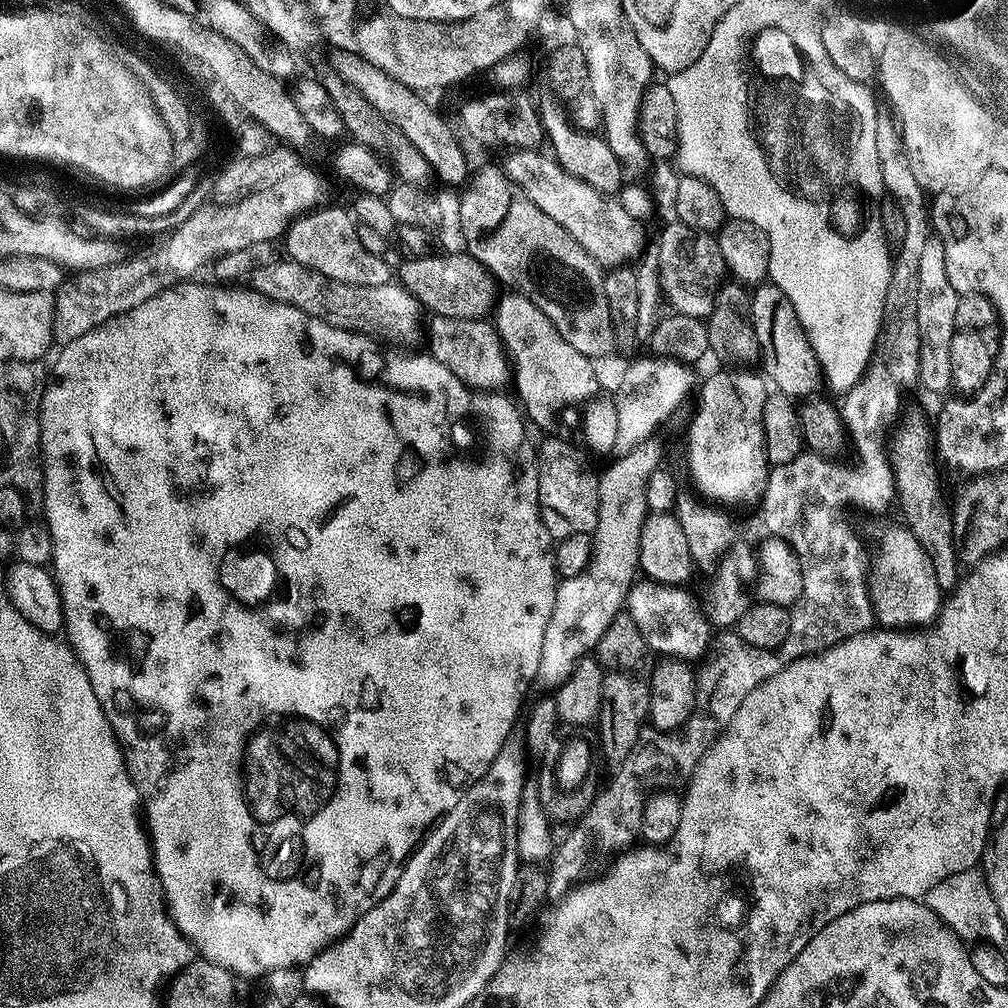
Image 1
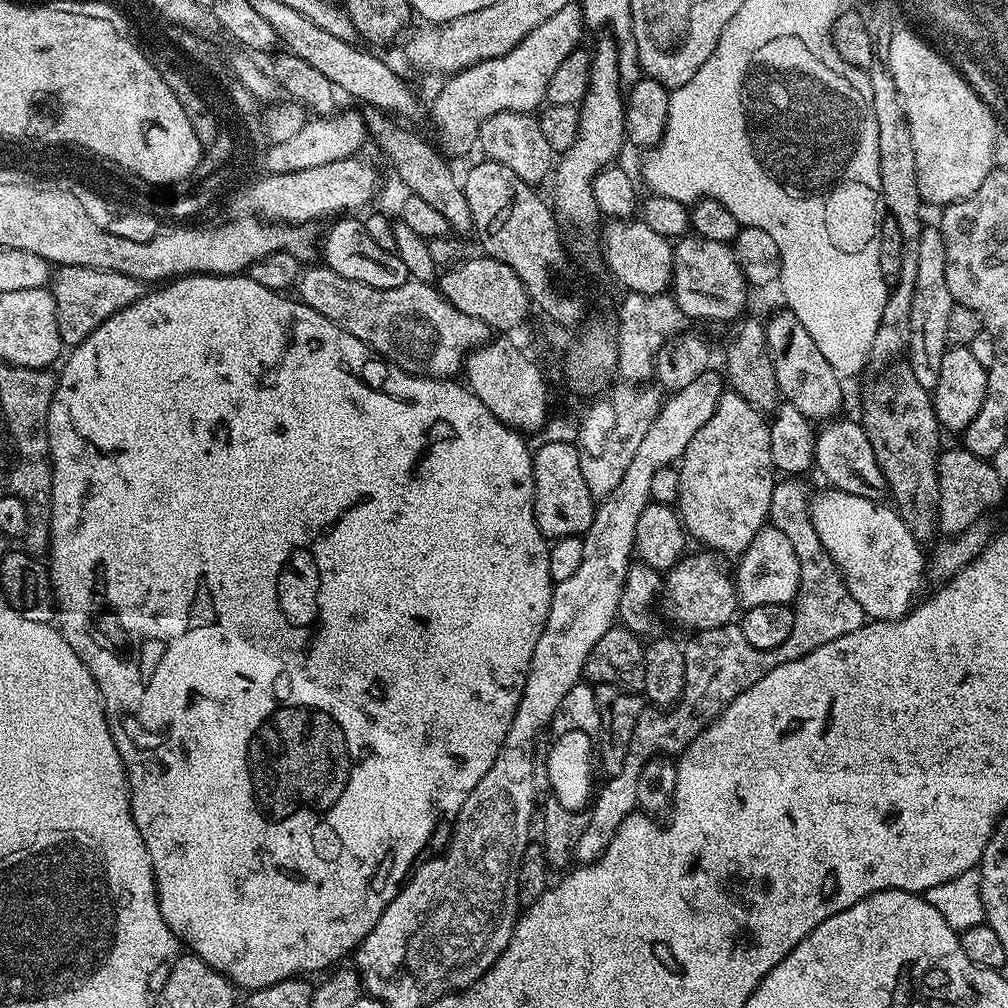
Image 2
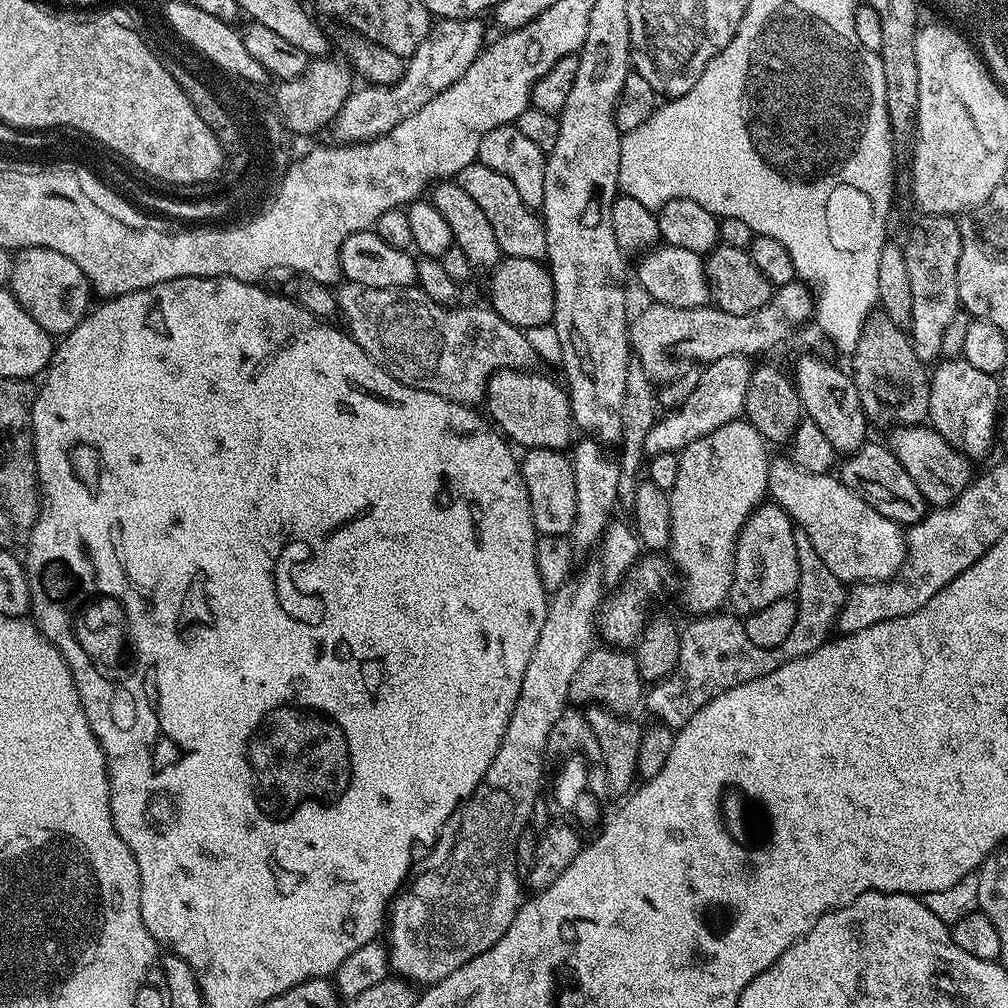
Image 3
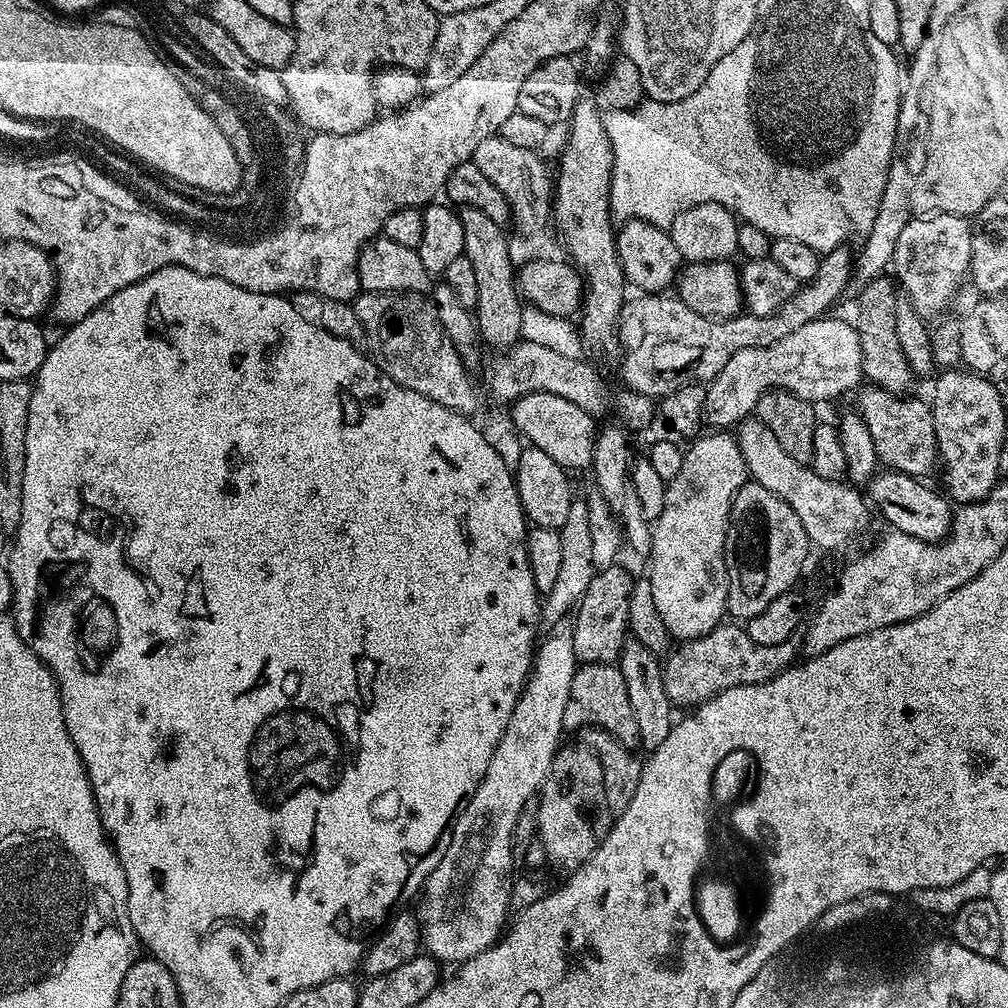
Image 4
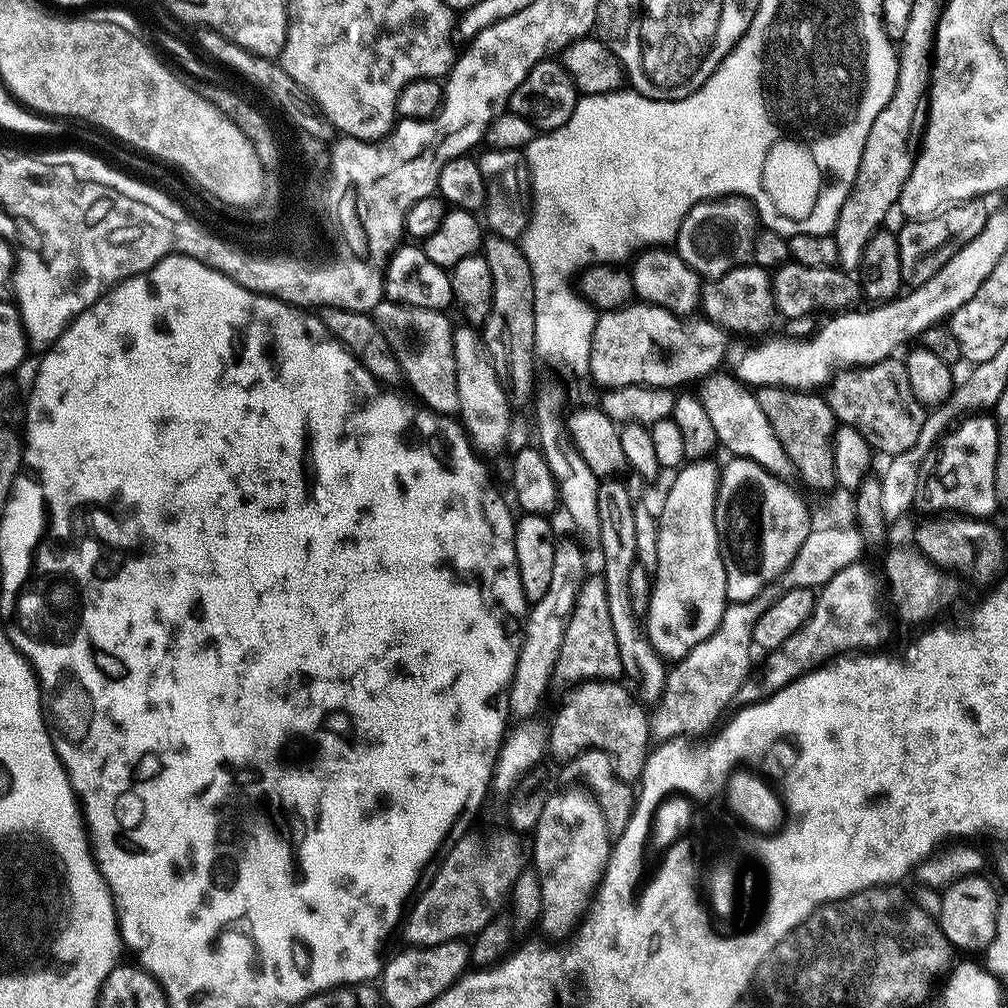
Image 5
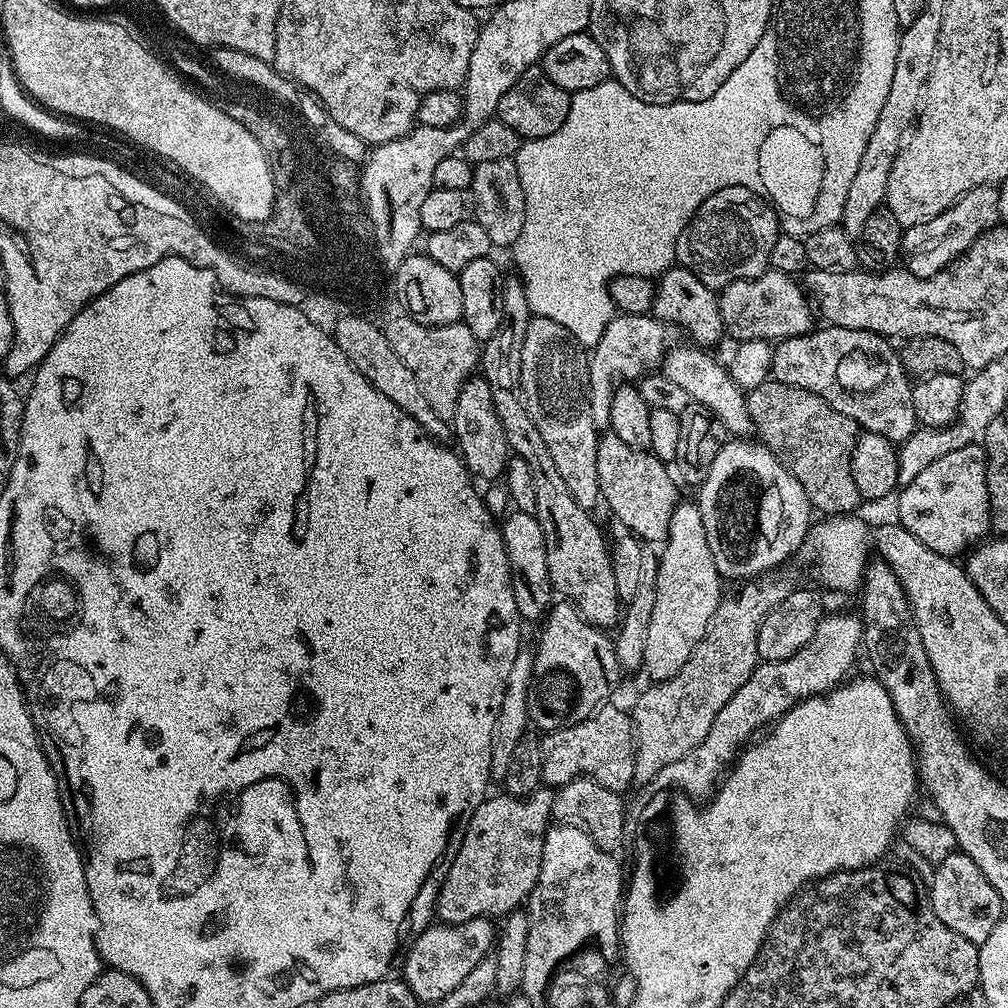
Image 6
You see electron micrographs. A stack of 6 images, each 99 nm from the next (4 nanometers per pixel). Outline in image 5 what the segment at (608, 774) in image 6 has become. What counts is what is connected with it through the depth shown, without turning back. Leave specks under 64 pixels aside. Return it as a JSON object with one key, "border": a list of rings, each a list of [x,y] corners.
{"border":[[[593,678],[575,685],[569,691],[572,693],[565,698],[560,713],[550,723],[548,752],[554,759],[567,762],[587,748],[597,748],[611,755],[618,778],[636,782],[648,761],[650,716],[645,705],[631,691],[628,693],[614,681],[612,678]]]}

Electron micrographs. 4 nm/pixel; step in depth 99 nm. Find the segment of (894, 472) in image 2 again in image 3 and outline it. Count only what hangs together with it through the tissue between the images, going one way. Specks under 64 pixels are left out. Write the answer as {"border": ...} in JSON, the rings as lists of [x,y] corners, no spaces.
{"border":[[[874,312],[867,317],[850,360],[850,375],[871,425],[903,426],[923,423],[927,419],[931,380],[929,371],[914,353],[909,335],[890,322],[887,315]]]}

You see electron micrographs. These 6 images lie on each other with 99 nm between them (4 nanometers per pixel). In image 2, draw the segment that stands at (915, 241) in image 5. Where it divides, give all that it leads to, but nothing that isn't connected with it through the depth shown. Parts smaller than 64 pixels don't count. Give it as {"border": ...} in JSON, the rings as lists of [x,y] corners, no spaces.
{"border":[[[925,227],[918,242],[918,274],[914,283],[913,306],[910,308],[910,338],[907,358],[912,359],[910,369],[919,385],[935,393],[938,376],[942,370],[942,358],[950,345],[946,338],[946,321],[954,303],[950,286],[946,286],[946,242],[939,227]]]}

